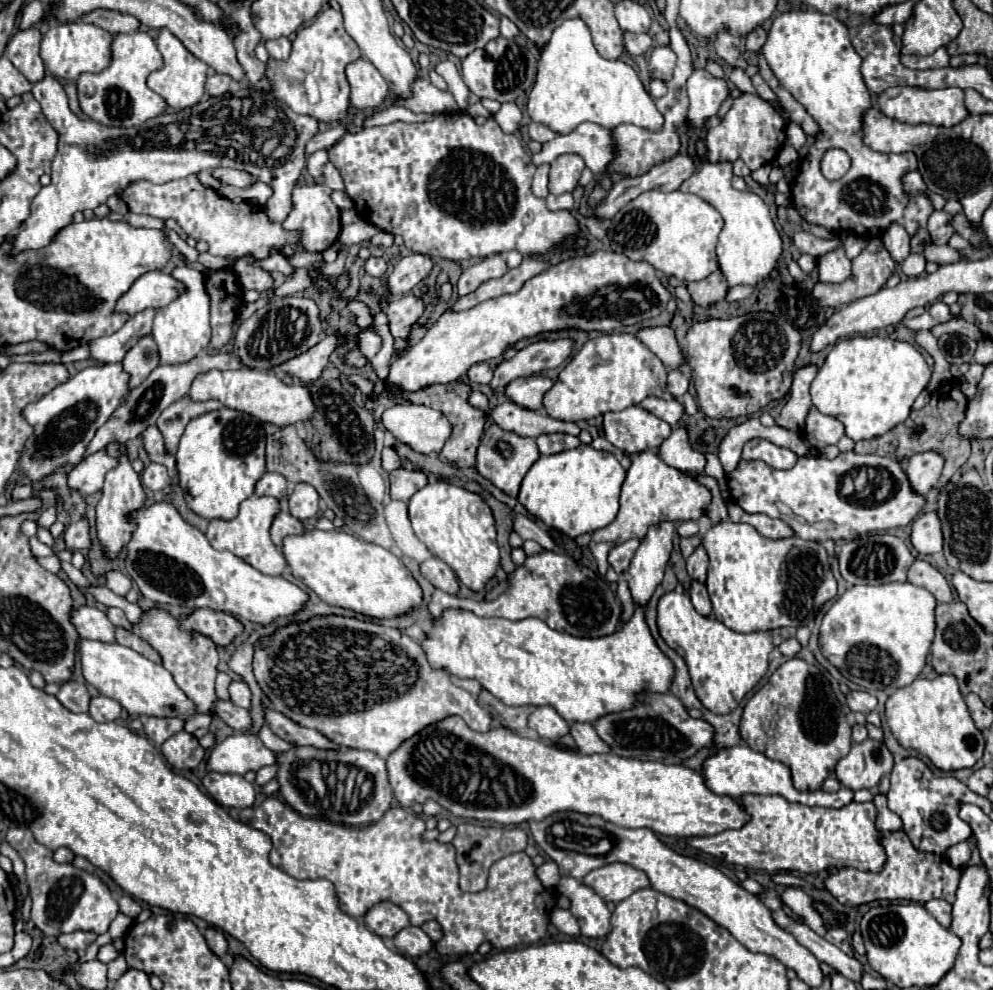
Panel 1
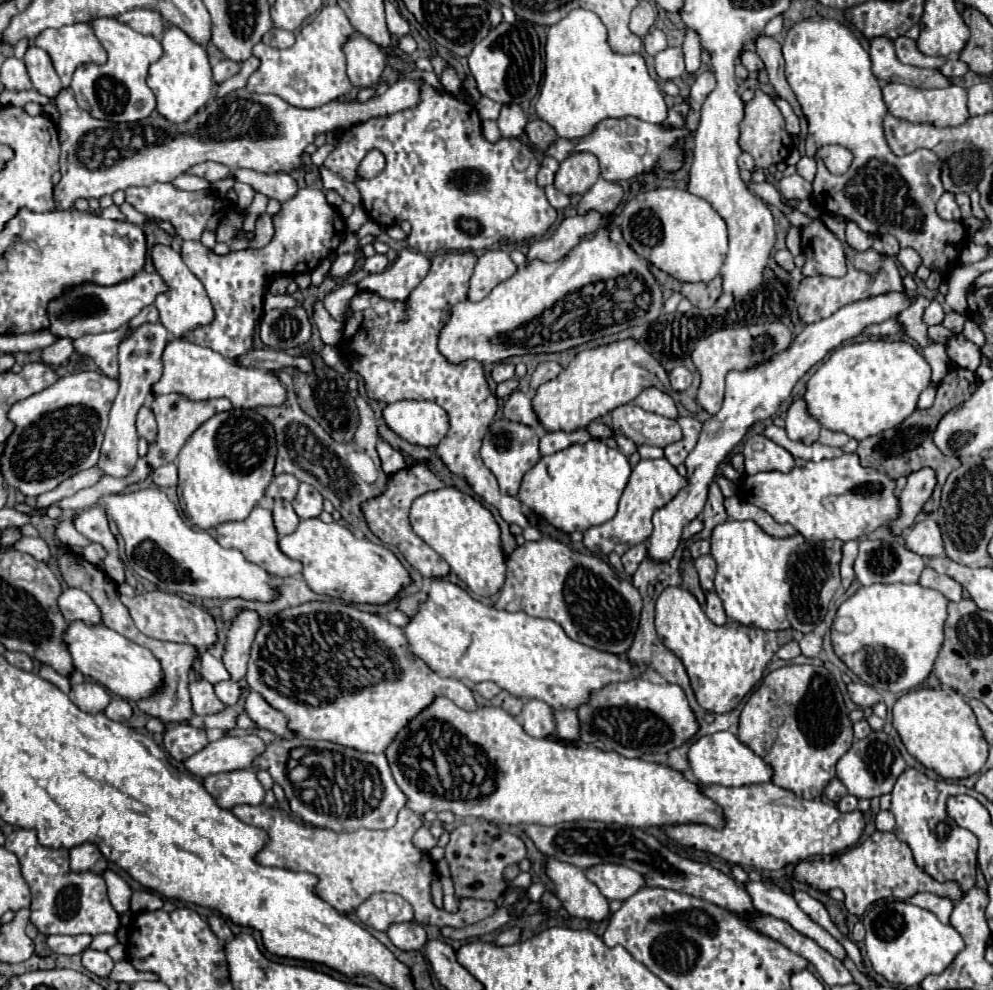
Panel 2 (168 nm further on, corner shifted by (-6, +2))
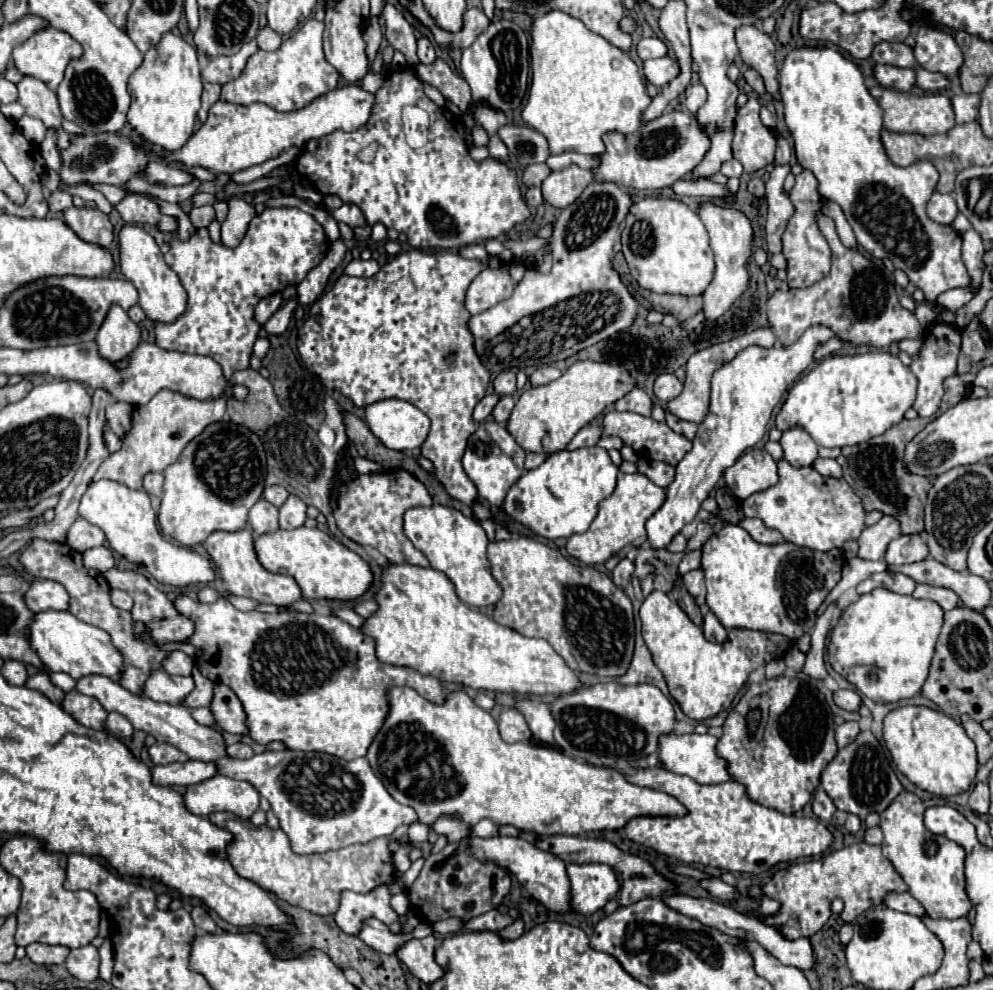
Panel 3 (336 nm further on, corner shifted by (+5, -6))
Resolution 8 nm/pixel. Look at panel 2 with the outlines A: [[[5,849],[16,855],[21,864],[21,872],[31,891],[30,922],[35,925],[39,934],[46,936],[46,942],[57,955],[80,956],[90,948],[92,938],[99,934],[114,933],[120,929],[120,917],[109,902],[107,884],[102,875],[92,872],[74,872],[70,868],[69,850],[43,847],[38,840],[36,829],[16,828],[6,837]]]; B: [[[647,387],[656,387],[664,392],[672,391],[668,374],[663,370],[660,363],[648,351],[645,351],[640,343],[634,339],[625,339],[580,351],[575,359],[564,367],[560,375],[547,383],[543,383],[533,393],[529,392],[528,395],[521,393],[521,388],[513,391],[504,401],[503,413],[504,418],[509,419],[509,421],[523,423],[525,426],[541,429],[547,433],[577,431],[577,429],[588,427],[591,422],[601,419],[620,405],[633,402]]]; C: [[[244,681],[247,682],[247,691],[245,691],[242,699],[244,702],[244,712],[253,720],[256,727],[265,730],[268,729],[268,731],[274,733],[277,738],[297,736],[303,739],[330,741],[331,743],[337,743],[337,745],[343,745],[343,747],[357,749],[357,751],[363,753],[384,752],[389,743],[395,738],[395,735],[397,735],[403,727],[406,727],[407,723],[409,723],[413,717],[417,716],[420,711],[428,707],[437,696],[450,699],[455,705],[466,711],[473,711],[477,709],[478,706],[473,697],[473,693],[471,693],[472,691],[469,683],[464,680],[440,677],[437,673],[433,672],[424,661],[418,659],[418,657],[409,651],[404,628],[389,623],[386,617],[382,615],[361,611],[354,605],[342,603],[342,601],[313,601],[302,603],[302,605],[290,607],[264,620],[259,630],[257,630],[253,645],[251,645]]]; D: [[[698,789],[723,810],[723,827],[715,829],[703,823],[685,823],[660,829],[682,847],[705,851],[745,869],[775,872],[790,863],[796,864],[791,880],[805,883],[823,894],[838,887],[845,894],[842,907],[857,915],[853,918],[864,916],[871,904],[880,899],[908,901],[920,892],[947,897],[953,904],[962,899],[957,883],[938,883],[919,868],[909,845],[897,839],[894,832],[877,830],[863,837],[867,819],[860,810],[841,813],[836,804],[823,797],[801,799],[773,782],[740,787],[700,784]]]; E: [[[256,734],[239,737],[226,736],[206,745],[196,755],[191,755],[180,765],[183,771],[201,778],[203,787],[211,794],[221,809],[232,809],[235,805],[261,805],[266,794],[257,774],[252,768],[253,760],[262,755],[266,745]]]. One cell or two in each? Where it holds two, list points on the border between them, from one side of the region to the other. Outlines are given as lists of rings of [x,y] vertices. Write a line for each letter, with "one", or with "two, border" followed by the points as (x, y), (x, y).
A: two, border (46, 936), (48, 934), (74, 935), (86, 933), (91, 938)
B: two, border (533, 393), (530, 402), (540, 428)
C: two, border (247, 689), (254, 690), (271, 706), (276, 708), (284, 716), (286, 726), (294, 735)
D: two, border (863, 838), (845, 850), (829, 856), (810, 857), (800, 860), (796, 864)
E: two, border (251, 768), (217, 772), (208, 774), (201, 779)

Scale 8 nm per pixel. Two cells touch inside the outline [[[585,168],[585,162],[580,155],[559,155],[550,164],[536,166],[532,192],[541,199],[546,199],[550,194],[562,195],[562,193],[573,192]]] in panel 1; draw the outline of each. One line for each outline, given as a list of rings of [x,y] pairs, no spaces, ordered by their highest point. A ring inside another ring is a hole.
[[[564,154],[550,163],[548,191],[553,195],[573,192],[586,165],[580,155]]]
[[[550,164],[536,166],[536,173],[532,180],[532,192],[538,198],[546,199],[550,195],[550,191],[548,191],[549,170]]]

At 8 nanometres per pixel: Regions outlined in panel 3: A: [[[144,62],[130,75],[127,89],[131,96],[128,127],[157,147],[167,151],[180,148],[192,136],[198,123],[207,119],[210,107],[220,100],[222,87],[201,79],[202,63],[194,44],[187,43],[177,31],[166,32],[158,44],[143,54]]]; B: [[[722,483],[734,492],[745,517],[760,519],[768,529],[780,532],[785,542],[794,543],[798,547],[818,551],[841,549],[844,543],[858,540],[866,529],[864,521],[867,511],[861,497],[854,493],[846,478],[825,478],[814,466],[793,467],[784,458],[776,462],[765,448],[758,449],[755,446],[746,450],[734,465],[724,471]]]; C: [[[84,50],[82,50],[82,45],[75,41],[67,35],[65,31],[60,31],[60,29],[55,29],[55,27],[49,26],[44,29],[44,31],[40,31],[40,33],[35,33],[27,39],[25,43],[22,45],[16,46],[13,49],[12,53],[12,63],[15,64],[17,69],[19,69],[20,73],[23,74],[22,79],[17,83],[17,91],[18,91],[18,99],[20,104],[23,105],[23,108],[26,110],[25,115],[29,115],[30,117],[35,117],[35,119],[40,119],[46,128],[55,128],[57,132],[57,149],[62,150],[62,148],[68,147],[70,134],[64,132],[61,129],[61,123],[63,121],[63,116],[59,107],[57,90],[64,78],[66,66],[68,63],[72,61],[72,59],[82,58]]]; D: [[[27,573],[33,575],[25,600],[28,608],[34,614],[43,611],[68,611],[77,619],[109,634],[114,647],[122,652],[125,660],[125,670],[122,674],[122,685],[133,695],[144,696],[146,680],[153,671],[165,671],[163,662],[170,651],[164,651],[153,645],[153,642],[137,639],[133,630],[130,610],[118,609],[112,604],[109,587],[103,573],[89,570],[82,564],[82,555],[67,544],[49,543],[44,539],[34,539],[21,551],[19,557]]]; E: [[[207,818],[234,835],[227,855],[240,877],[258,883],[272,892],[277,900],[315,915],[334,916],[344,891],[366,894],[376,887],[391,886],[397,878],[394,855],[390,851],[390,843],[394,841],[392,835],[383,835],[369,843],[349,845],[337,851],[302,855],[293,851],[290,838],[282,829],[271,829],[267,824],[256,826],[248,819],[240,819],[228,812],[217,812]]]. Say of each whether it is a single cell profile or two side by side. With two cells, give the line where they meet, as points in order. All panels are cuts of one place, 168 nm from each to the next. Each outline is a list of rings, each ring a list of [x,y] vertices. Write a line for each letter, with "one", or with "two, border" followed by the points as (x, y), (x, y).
A: two, border (203, 82), (200, 105), (196, 113), (198, 122)
B: two, border (777, 462), (778, 479), (770, 486), (752, 492), (738, 501)
C: two, border (23, 75), (29, 74), (39, 78), (56, 92)
D: two, border (34, 578), (46, 578), (59, 582), (69, 596), (68, 610)
E: one

